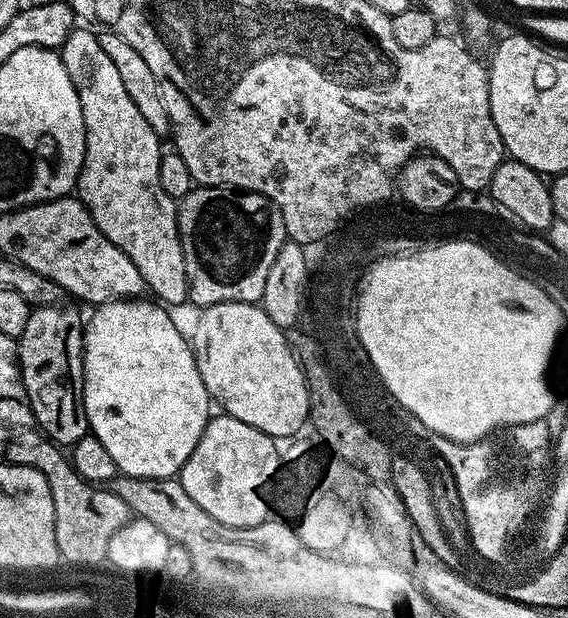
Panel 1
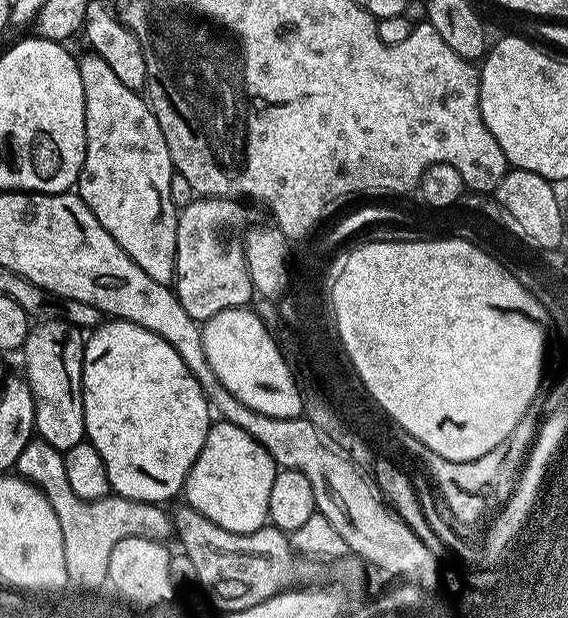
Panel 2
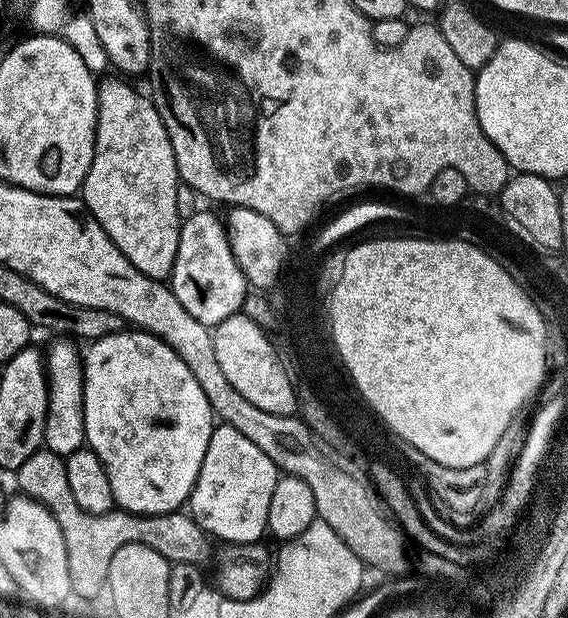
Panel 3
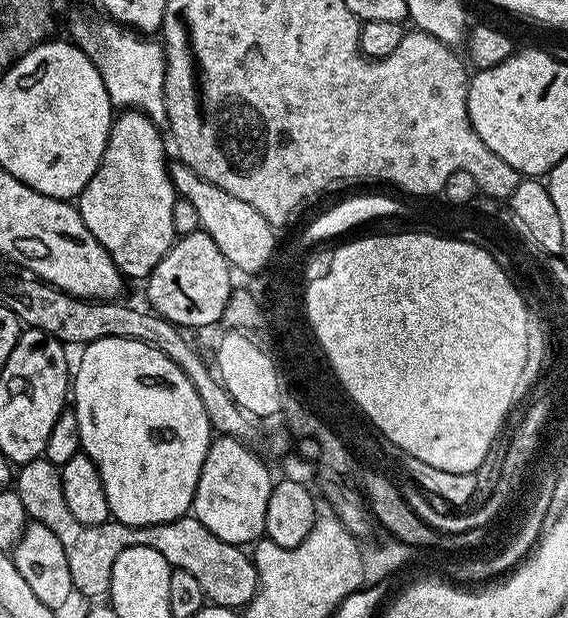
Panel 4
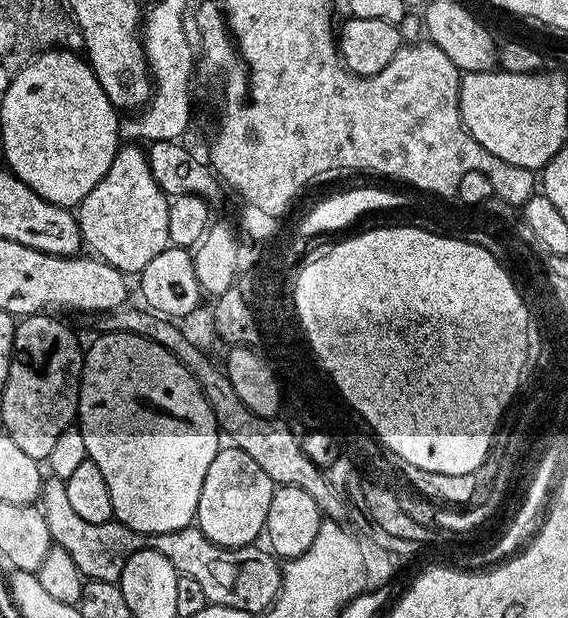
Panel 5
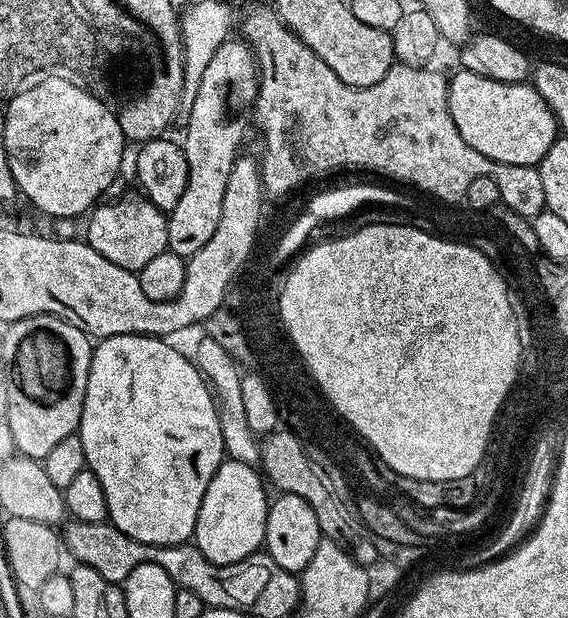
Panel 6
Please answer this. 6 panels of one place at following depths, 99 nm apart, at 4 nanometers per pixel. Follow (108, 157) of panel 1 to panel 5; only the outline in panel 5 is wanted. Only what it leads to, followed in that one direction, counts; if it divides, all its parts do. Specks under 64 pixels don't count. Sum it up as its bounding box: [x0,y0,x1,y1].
[78,143,170,274]

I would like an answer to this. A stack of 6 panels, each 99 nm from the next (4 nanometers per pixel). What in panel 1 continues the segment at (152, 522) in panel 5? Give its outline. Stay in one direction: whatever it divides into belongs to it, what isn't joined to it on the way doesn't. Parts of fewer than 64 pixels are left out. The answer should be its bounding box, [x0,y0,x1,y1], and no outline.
[84,298,210,480]

